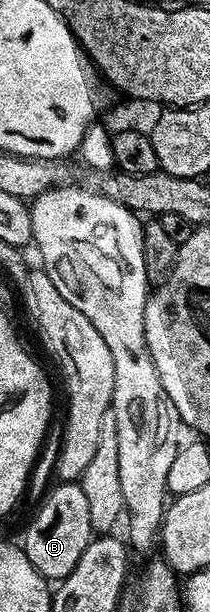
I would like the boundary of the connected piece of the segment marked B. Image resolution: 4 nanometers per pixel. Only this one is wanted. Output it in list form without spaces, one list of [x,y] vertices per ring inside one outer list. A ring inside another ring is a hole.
[[[59,482],[40,504],[35,519],[23,534],[21,545],[25,556],[29,556],[29,564],[37,568],[42,578],[62,580],[73,572],[73,568],[77,568],[77,560],[81,560],[81,552],[85,552],[92,537],[89,504],[82,485],[79,482]]]

